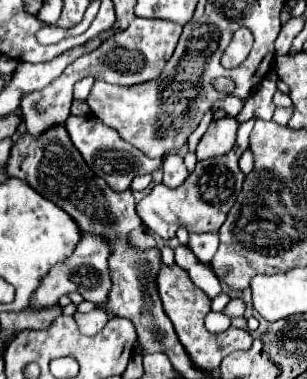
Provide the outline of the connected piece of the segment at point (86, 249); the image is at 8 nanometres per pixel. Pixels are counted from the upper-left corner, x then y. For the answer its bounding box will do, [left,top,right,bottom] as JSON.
[30,234,110,310]

